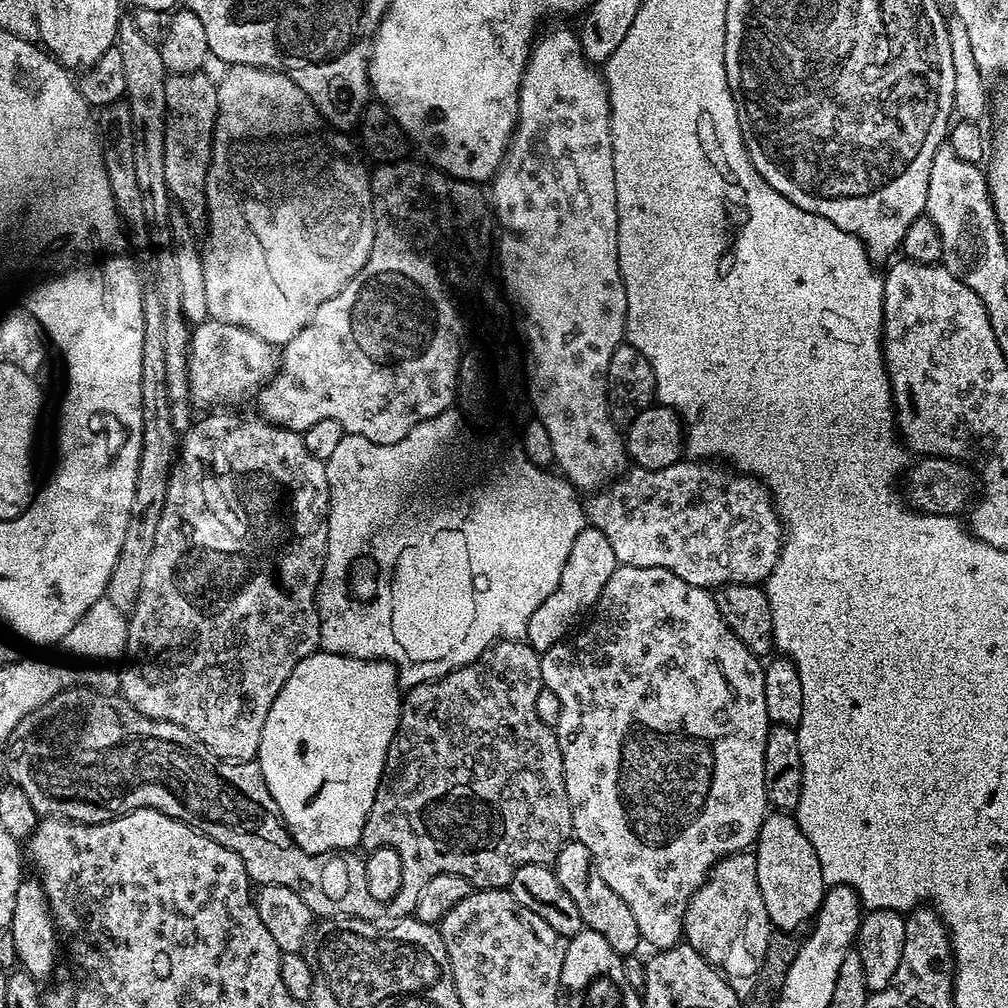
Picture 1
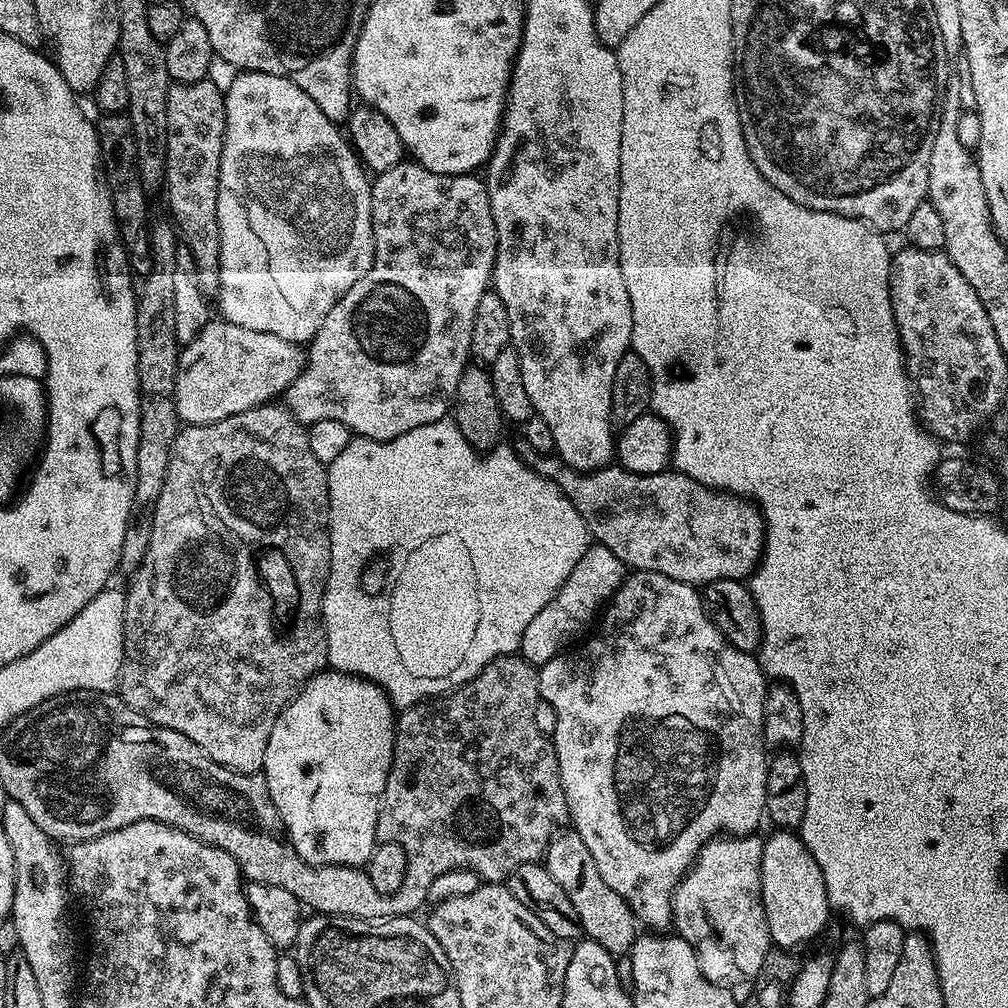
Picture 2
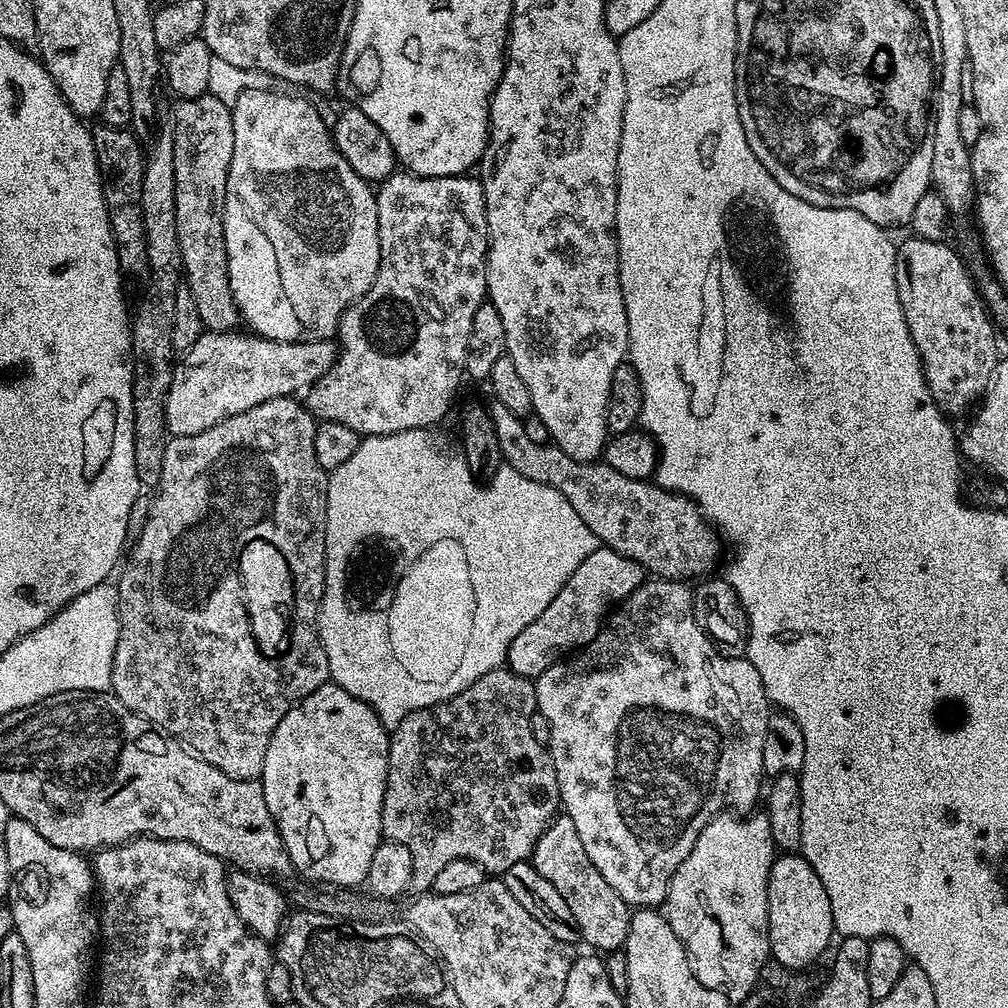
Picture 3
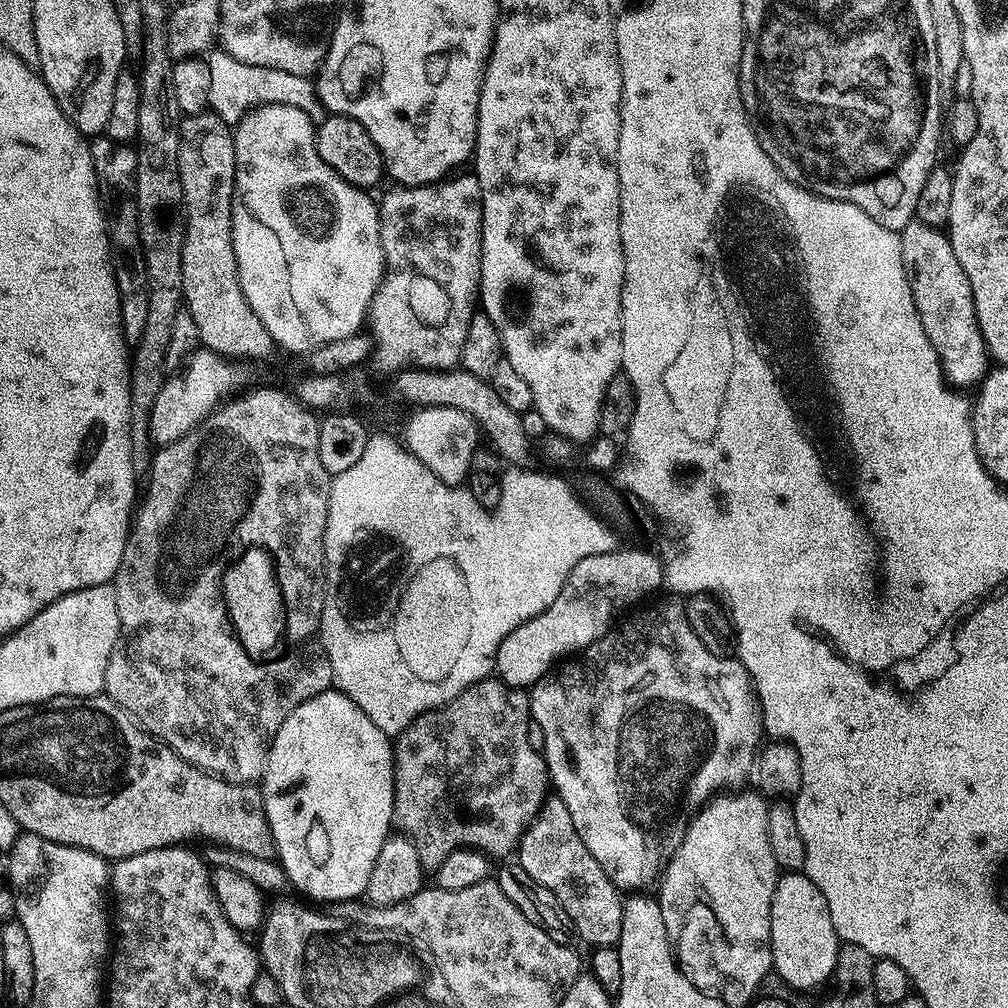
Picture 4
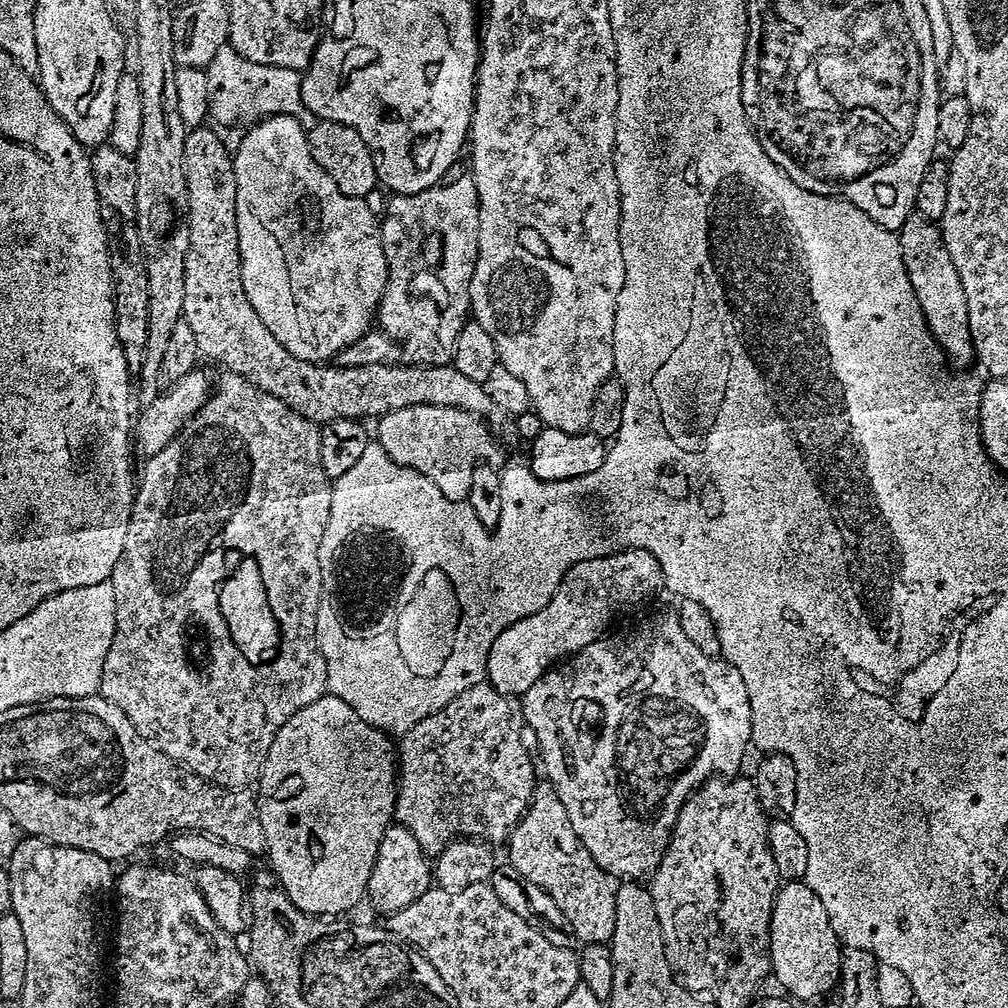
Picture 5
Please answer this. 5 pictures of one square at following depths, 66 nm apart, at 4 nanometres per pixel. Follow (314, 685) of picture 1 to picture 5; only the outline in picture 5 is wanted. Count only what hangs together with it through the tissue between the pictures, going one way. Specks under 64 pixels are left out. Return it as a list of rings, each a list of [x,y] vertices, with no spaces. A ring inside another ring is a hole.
[[[325,694],[319,696],[314,702],[310,702],[310,706],[295,712],[286,722],[286,726],[282,726],[282,730],[278,730],[278,734],[270,746],[270,754],[266,758],[264,771],[258,781],[260,817],[262,826],[266,830],[266,842],[268,843],[266,856],[272,859],[272,868],[276,871],[277,878],[280,879],[277,880],[279,887],[283,888],[285,894],[288,895],[289,902],[310,916],[336,918],[344,914],[340,912],[354,907],[360,899],[362,901],[365,899],[370,870],[374,866],[378,846],[382,842],[384,831],[387,830],[389,824],[393,823],[396,810],[398,756],[394,751],[393,741],[391,744],[387,739],[391,740],[381,729],[362,722],[362,718],[358,718],[358,714],[354,714],[354,710],[350,706],[346,706],[346,702],[342,702],[342,698]]]

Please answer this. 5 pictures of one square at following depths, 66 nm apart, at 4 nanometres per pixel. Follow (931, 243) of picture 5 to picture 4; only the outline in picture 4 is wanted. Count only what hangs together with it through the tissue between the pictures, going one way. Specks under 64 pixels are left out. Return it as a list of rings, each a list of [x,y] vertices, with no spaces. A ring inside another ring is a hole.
[[[913,219],[899,233],[902,266],[906,270],[914,306],[918,310],[922,330],[926,332],[926,338],[940,360],[940,370],[945,381],[960,390],[968,390],[964,388],[971,384],[979,385],[990,368],[988,345],[978,326],[966,270],[962,270],[962,265],[954,255],[954,246],[948,240],[947,231],[930,228],[921,220]]]

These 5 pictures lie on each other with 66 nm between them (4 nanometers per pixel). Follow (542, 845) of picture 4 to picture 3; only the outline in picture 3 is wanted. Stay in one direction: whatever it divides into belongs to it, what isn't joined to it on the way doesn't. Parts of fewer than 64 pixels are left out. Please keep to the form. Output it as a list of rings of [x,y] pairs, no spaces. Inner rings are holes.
[[[557,815],[549,824],[542,838],[538,838],[530,862],[546,882],[554,885],[566,906],[570,906],[570,914],[574,914],[574,922],[578,922],[580,940],[592,947],[589,949],[604,954],[623,949],[632,921],[630,906],[620,897],[618,890],[598,874],[598,866],[590,862],[590,854],[586,854],[582,838],[578,838],[578,830],[569,816]]]

